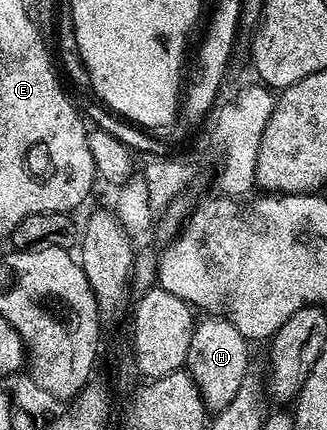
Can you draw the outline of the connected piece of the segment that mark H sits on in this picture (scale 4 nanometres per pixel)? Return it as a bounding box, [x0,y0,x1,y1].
[185,316,252,412]

